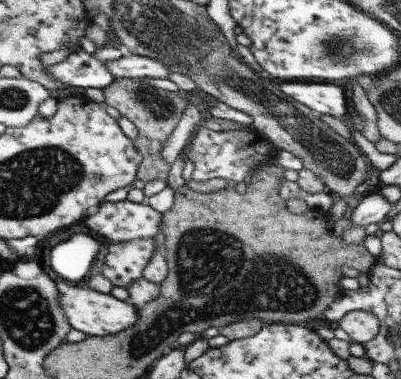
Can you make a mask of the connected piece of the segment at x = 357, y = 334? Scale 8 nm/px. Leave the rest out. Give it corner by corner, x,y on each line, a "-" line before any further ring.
351,311
337,321
337,328
347,333
349,340
355,343
370,341
377,333
380,322
371,311

